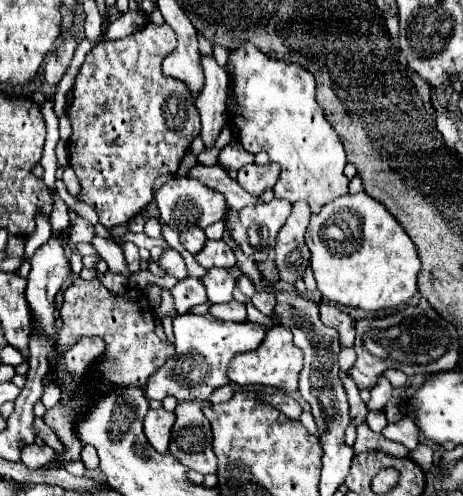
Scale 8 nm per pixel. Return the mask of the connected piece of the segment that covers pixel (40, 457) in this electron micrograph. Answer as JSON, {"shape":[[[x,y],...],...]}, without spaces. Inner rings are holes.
{"shape":[[[27,446],[23,448],[23,456],[21,456],[21,462],[27,466],[27,468],[43,468],[45,464],[53,462],[55,458],[55,452],[53,448],[47,448],[47,446]]]}

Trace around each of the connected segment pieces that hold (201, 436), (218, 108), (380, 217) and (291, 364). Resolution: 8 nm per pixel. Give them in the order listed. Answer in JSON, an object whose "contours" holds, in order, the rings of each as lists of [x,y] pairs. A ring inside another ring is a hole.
{"contours":[[[[181,400],[177,402],[175,414],[175,426],[171,432],[171,442],[169,442],[169,452],[177,456],[177,460],[183,460],[183,464],[187,464],[189,470],[197,470],[203,476],[205,474],[215,474],[217,472],[217,458],[215,452],[211,448],[211,424],[205,418],[205,414],[201,412],[201,406],[207,402],[201,400]]],[[[203,56],[205,86],[199,94],[197,110],[201,114],[201,138],[205,148],[211,148],[227,122],[227,90],[229,74],[211,56]]],[[[365,192],[347,194],[331,204],[325,204],[319,214],[311,216],[311,224],[305,234],[305,242],[311,252],[311,268],[315,274],[317,290],[339,306],[361,308],[367,312],[377,312],[383,308],[395,308],[407,302],[417,292],[417,274],[421,268],[419,256],[415,252],[415,244],[403,232],[399,222],[371,196]]],[[[273,326],[267,330],[263,344],[255,352],[249,354],[245,352],[243,356],[231,360],[229,378],[241,386],[261,384],[261,386],[275,386],[283,392],[295,392],[301,368],[303,368],[303,350],[293,344],[293,334],[289,332],[289,328]]]]}

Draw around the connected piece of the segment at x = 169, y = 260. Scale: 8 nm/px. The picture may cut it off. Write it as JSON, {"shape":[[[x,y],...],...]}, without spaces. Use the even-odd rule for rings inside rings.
{"shape":[[[169,248],[169,250],[163,252],[163,256],[159,258],[159,264],[161,264],[161,268],[163,268],[169,276],[175,276],[177,280],[189,278],[189,272],[187,272],[187,266],[185,266],[183,256],[181,256],[177,250],[173,250],[173,248]]]}

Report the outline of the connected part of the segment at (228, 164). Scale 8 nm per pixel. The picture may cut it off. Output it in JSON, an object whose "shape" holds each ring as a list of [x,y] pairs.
{"shape":[[[231,140],[219,154],[219,160],[221,164],[227,168],[227,170],[239,170],[247,164],[253,164],[253,154],[247,152],[239,140]]]}

